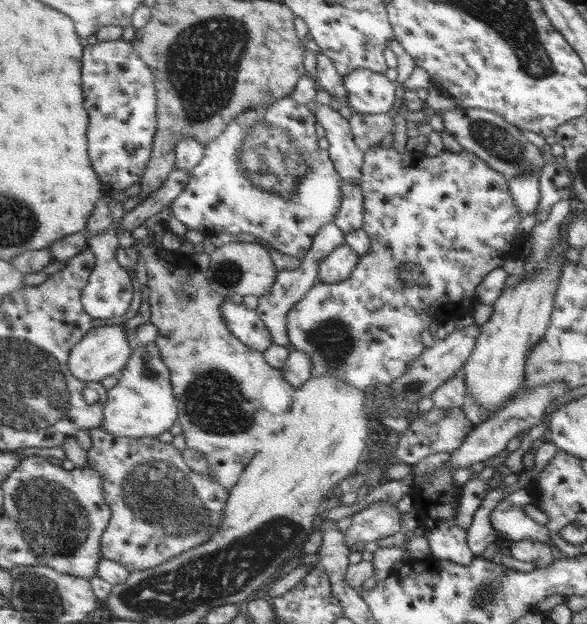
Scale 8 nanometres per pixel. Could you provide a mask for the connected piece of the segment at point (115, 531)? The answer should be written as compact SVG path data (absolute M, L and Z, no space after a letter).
M96 428L88 432L94 440L92 450L88 452L88 462L92 470L98 470L104 476L104 488L108 494L108 502L112 506L112 522L104 532L104 558L112 562L124 564L132 574L140 574L144 570L156 570L180 558L180 554L188 554L198 546L204 546L212 540L212 536L220 534L224 528L224 520L228 516L230 492L224 486L218 486L210 476L194 472L184 452L180 452L174 444L162 442L158 436L148 438L132 438L118 436L110 430Z

